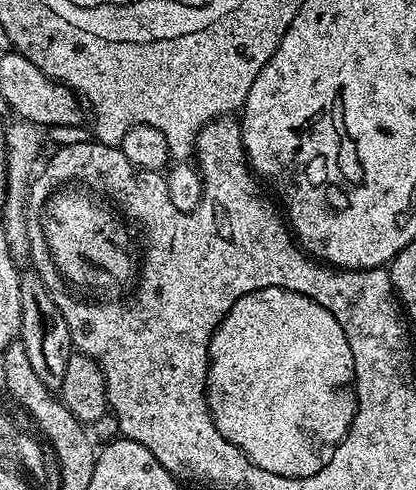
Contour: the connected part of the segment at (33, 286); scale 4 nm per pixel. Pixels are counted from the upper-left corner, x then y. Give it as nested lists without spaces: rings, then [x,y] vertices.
[[[20,274],[19,288],[21,289],[21,317],[23,318],[23,324],[19,330],[21,342],[29,355],[29,362],[33,365],[34,372],[50,391],[58,392],[65,377],[67,359],[73,353],[71,331],[65,325],[57,305],[53,305],[53,297],[49,297],[39,275]]]

